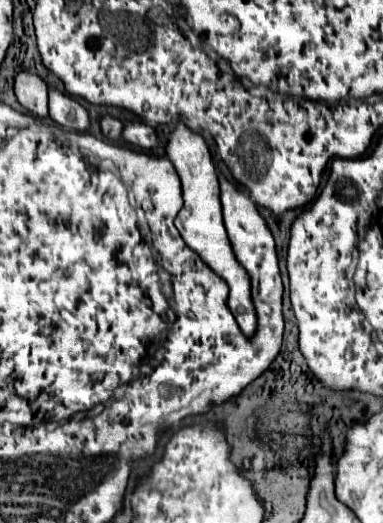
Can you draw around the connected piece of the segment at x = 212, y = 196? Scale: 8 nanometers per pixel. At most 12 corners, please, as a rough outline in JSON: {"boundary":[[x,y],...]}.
{"boundary":[[178,122],[166,144],[184,206],[184,242],[230,286],[228,308],[252,338],[250,276],[222,222],[204,138]]}

